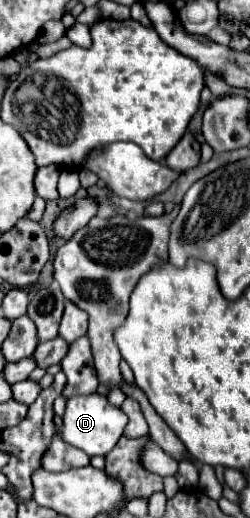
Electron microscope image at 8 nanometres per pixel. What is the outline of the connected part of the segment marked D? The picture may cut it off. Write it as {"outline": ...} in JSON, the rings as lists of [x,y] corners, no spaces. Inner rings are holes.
{"outline":[[[87,394],[87,396],[73,396],[67,400],[67,410],[63,414],[63,430],[61,436],[75,448],[81,448],[89,456],[105,456],[117,440],[123,436],[123,428],[127,426],[127,414],[119,406],[113,406],[107,396],[103,394]]]}

